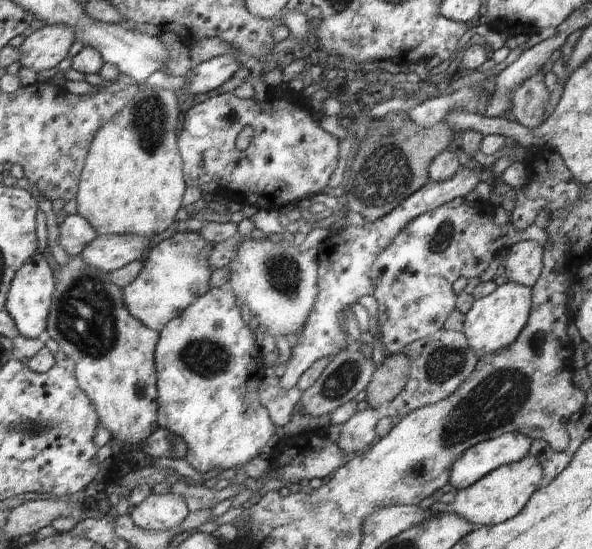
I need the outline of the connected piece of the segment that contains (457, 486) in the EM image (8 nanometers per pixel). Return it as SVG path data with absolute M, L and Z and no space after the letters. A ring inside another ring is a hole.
M505 432L477 442L465 449L453 463L449 485L453 487L454 493L473 485L497 467L521 459L530 450L531 442L529 437L517 432Z

